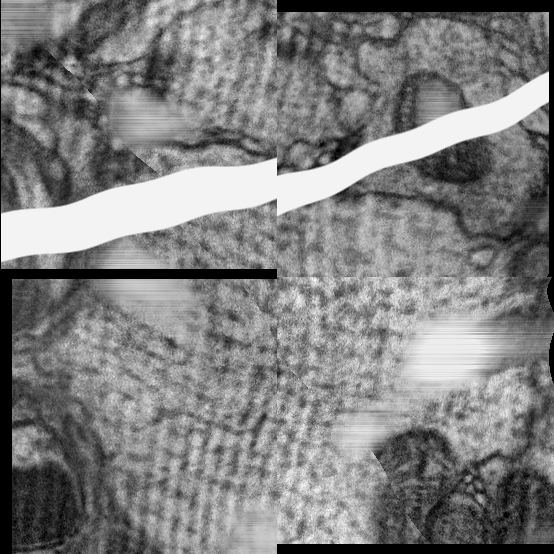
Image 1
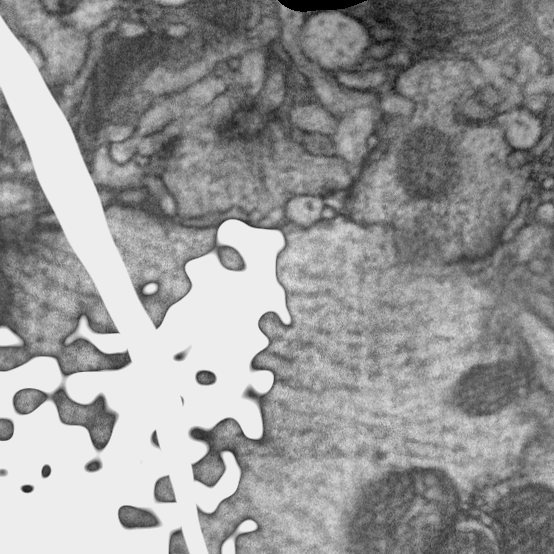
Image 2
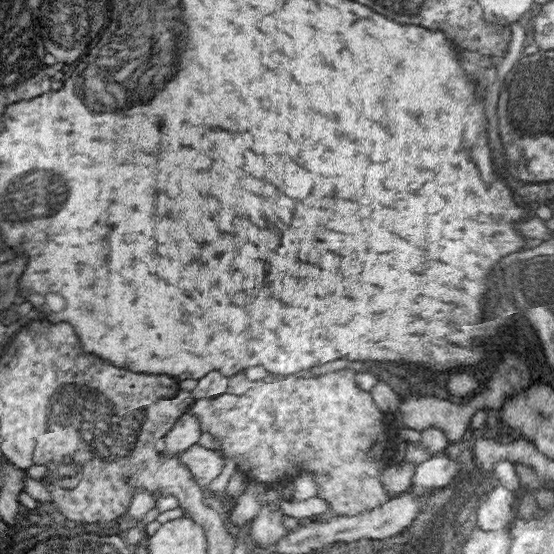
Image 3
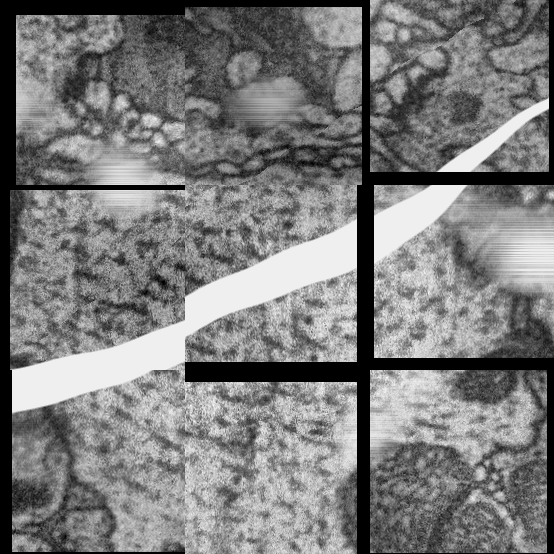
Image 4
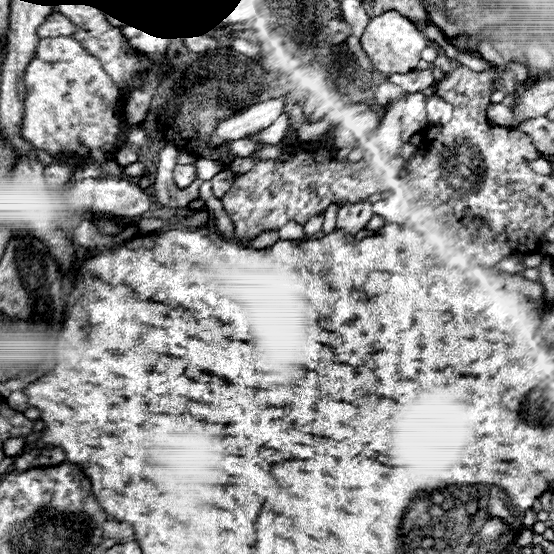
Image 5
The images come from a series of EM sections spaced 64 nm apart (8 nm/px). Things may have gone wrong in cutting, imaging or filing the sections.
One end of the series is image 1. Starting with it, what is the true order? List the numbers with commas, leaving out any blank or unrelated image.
1, 3, 2, 5, 4

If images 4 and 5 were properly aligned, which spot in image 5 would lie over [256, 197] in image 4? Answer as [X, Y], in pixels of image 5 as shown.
[311, 298]

